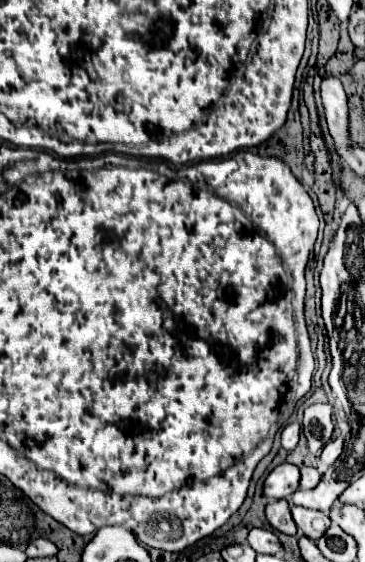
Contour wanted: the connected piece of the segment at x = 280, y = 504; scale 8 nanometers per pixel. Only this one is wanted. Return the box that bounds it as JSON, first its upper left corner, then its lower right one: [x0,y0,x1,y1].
[267,499,297,535]

